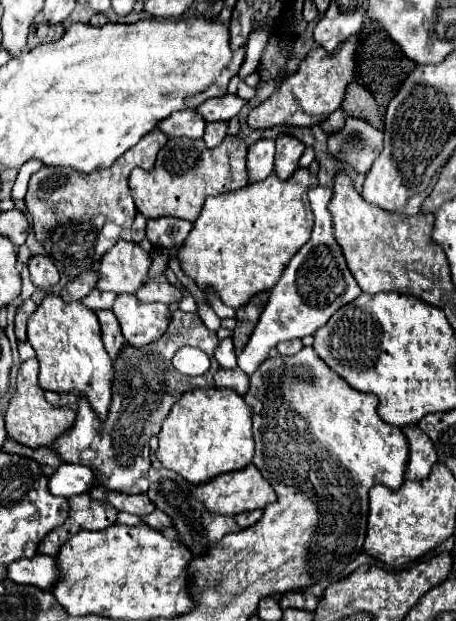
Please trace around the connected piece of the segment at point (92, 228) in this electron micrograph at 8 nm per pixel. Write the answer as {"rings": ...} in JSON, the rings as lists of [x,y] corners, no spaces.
{"rings":[[[159,129],[153,135],[145,135],[137,147],[131,147],[113,167],[93,171],[93,175],[77,173],[65,167],[41,167],[29,181],[25,195],[27,213],[33,219],[35,239],[43,245],[45,253],[71,267],[97,271],[101,257],[119,241],[131,237],[131,225],[137,215],[133,199],[129,195],[127,177],[131,169],[153,169],[159,149],[165,145],[167,135]]]}

